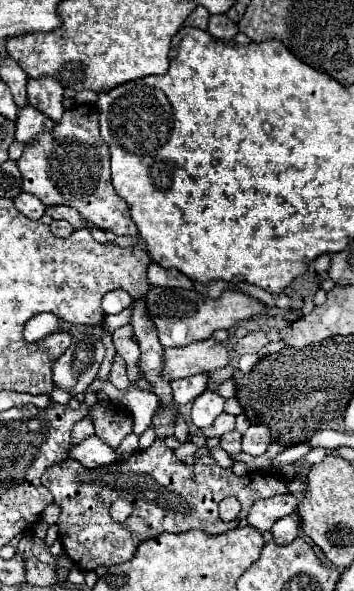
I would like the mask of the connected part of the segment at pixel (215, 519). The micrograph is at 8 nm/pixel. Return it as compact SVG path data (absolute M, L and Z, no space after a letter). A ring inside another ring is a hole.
M156 440L148 450L136 450L132 456L128 456L120 464L114 462L110 466L96 468L96 470L88 470L78 460L68 458L68 460L48 468L42 474L42 484L52 492L54 504L58 504L62 508L60 520L58 520L60 540L64 544L66 554L82 570L96 570L96 566L114 566L114 564L128 562L128 560L134 558L134 552L136 552L138 544L142 544L144 540L150 540L150 538L154 538L154 536L158 536L162 532L188 532L188 530L198 530L198 528L202 532L208 532L208 534L228 532L228 530L238 526L238 522L248 514L250 506L256 500L288 492L286 480L284 480L284 476L280 472L274 472L274 470L252 470L246 476L236 476L232 472L232 468L216 466L216 462L210 456L202 456L194 464L184 464L164 444L164 440ZM226 496L234 496L242 504L240 516L234 522L224 522L218 516L218 504ZM116 498L126 498L134 506L130 518L126 522L122 522L122 524L112 522L110 514L108 514L110 504Z

